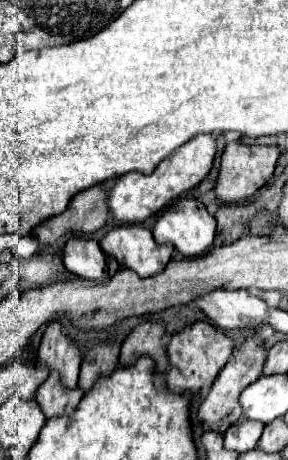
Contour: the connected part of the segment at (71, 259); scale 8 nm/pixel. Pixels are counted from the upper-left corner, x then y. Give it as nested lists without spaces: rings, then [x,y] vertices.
[[[70,238],[62,250],[62,262],[66,270],[88,280],[104,280],[118,270],[114,256],[104,254],[96,240],[86,238]]]

